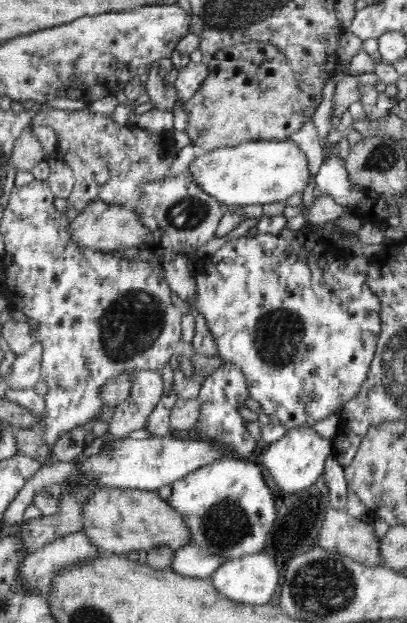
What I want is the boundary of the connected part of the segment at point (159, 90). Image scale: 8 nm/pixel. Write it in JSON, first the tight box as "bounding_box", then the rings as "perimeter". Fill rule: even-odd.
{"bounding_box":[146,58,177,111],"perimeter":[[[170,58],[158,60],[149,66],[146,72],[148,75],[146,92],[154,108],[172,111],[176,103],[174,80],[176,80],[177,71]]]}

